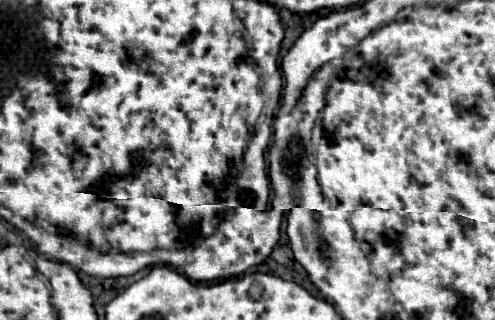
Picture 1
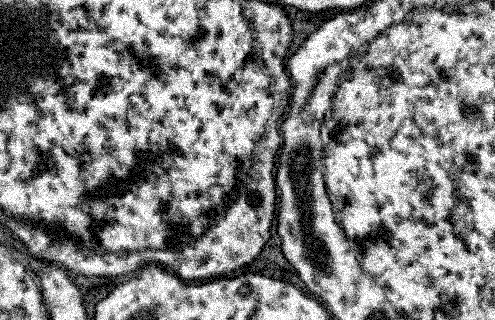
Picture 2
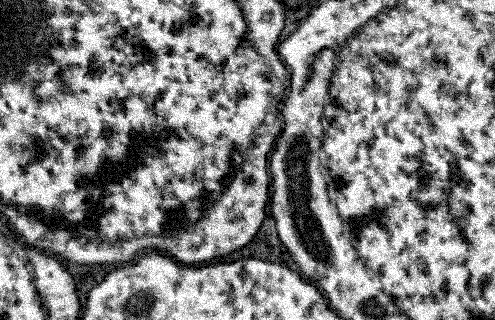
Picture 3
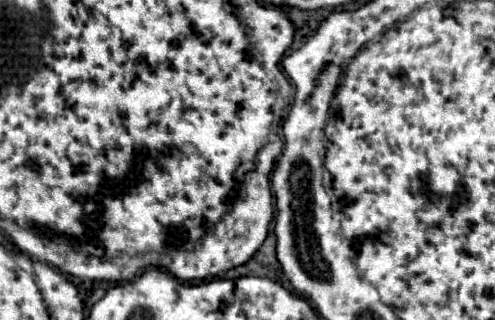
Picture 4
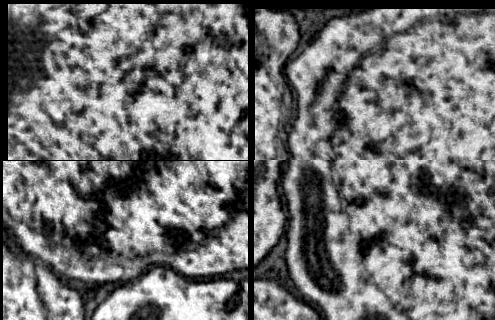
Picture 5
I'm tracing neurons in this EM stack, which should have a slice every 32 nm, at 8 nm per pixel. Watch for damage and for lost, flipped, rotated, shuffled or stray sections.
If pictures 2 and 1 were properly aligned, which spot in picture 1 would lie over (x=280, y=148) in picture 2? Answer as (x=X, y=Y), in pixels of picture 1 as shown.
(x=271, y=147)

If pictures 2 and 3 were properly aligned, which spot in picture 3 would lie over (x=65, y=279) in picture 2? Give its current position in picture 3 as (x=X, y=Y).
(x=60, y=266)

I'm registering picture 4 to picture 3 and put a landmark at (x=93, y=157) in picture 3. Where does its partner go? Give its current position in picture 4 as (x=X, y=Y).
(x=92, y=174)

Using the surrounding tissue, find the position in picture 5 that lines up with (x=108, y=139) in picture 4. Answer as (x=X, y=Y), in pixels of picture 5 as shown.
(x=118, y=143)

